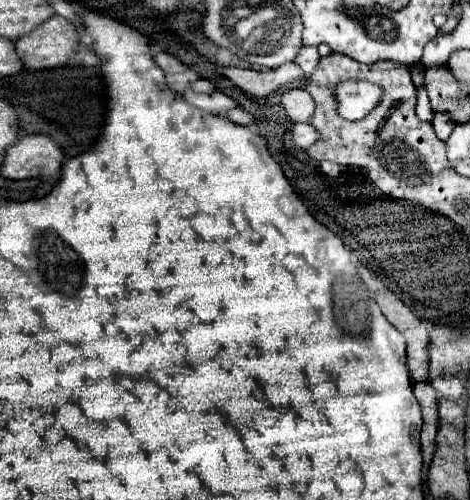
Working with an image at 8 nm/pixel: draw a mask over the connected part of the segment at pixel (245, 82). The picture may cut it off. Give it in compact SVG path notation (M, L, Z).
M288 62L272 72L252 68L224 68L224 74L234 86L242 88L246 94L254 98L268 98L278 88L302 78L302 68L294 62Z

